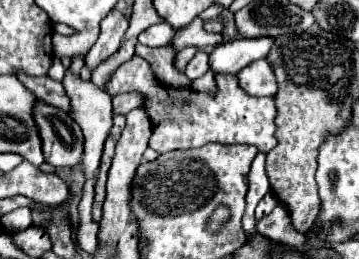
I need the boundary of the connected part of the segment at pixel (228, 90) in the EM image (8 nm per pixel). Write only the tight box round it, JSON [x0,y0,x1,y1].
[108,56,276,154]

